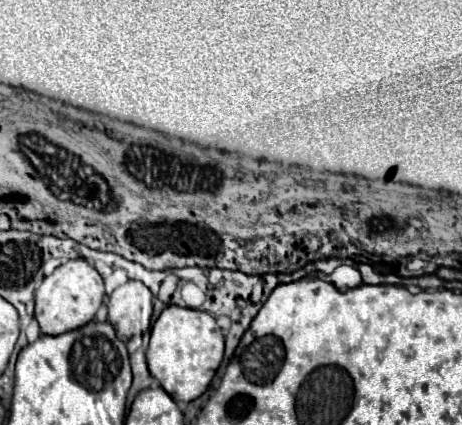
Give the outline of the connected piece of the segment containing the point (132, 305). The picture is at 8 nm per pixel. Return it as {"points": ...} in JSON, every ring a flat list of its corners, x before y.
{"points":[[127,281,109,295,109,323,115,327,117,337,127,341,133,335,149,331,151,299,151,291,141,281]]}

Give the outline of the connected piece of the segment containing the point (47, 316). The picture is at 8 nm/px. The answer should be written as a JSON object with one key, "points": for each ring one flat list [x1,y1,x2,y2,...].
{"points":[[83,257,69,259,59,265,49,277,43,279,41,287,35,291,35,319,39,321,41,333,57,335,67,333,89,323,103,303,105,287,97,269]]}

